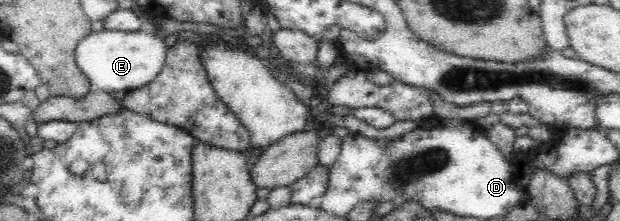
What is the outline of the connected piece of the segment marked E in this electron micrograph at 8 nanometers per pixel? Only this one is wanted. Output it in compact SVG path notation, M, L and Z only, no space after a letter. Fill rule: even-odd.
M103 29L80 40L74 50L74 56L78 68L88 77L90 93L125 93L152 82L162 70L166 52L164 41L148 30L131 32Z

